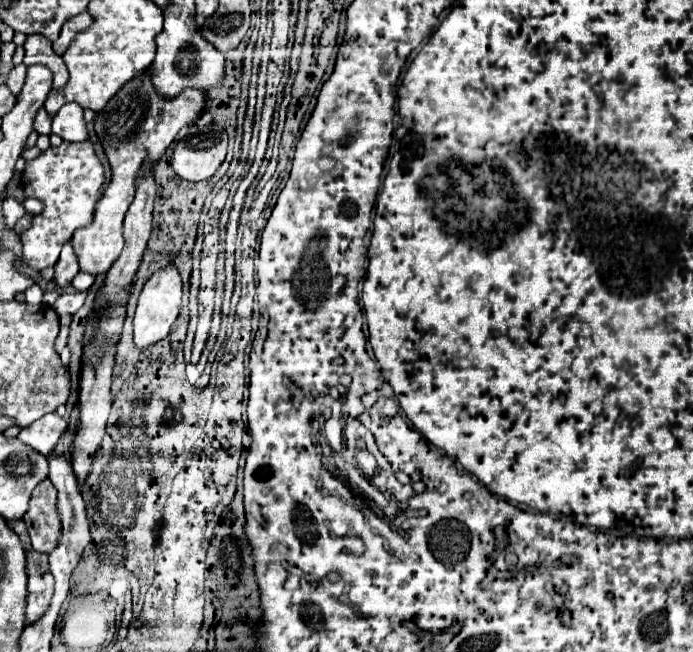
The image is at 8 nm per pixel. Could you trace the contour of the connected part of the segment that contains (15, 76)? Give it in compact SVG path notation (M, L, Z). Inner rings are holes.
M22 63L14 66L14 68L8 74L6 84L15 96L17 96L20 93L24 85L26 71L27 66L24 63Z

